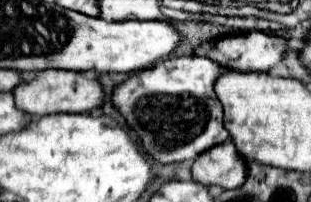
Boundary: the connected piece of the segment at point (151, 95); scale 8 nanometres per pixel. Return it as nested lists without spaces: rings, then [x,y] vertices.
[[[171,57],[147,71],[135,73],[131,79],[121,83],[113,93],[115,107],[123,113],[127,125],[139,135],[147,155],[159,163],[177,163],[195,159],[203,151],[211,149],[229,139],[229,131],[223,127],[223,105],[215,95],[215,81],[229,69],[207,57]]]

